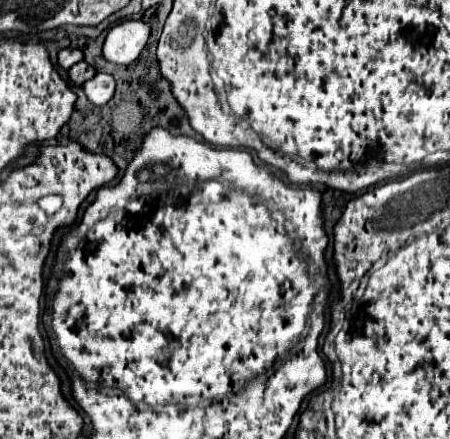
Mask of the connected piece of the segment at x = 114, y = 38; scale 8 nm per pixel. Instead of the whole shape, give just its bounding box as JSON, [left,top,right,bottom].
[103,20,151,64]

